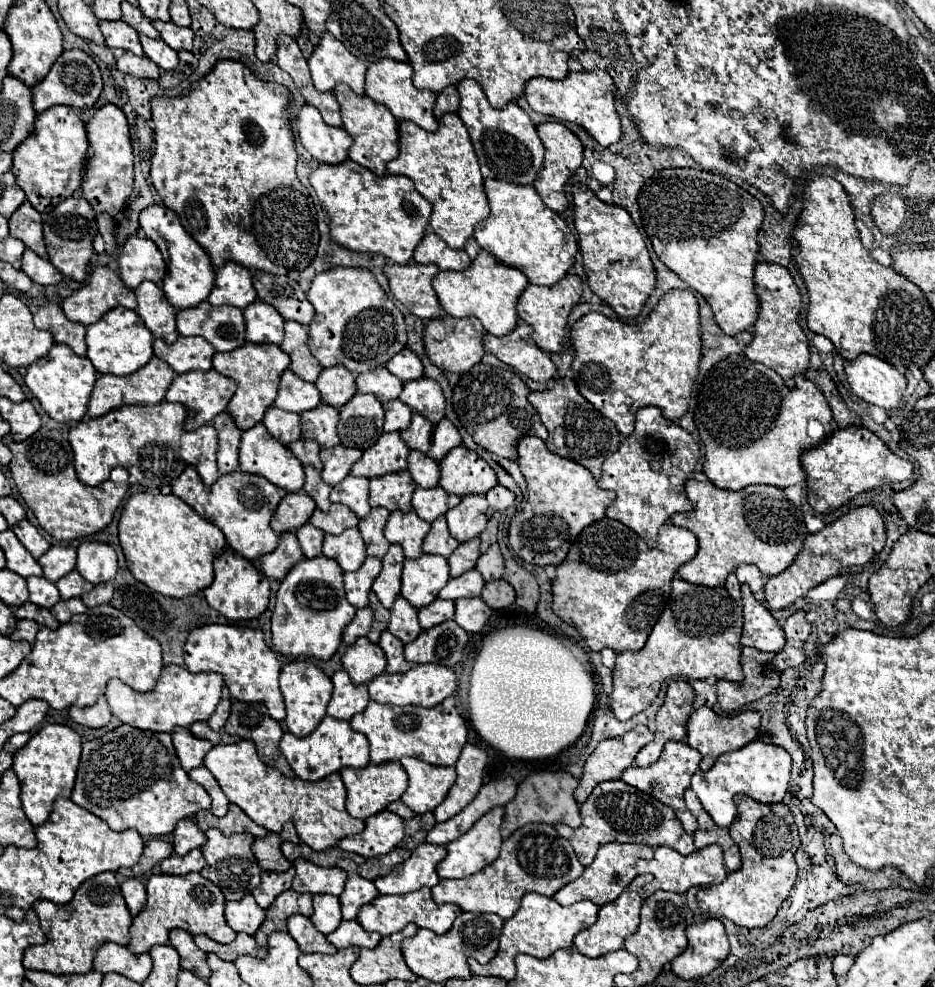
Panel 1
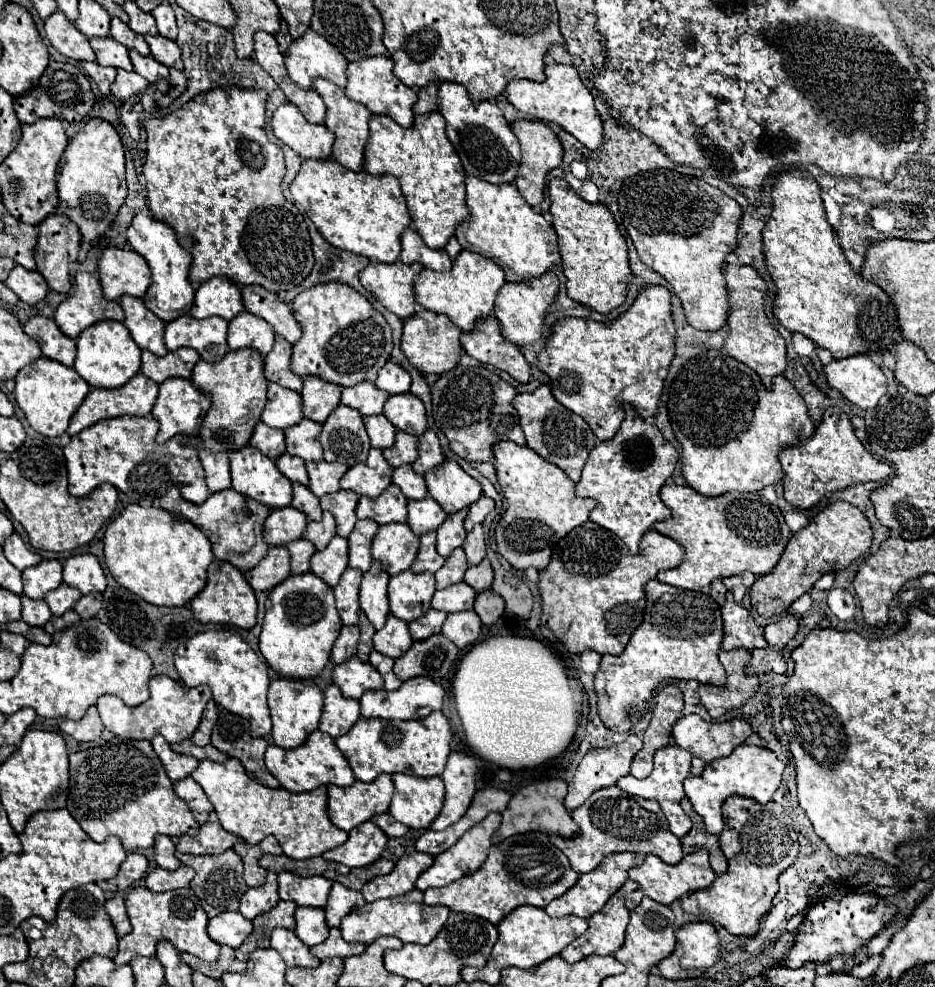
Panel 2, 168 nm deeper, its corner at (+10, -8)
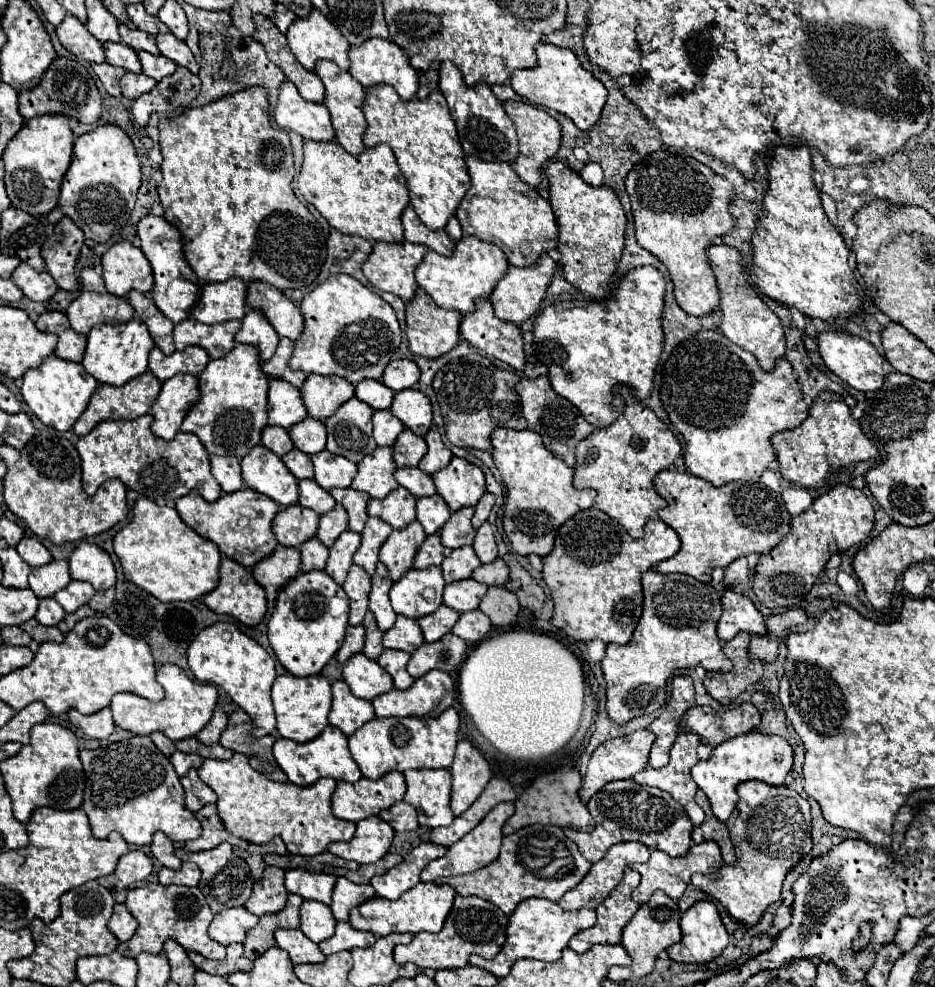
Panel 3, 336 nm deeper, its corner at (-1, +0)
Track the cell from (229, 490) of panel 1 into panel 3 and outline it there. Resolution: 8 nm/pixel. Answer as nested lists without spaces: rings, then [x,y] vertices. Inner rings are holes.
[[[248,487],[234,493],[226,493],[214,503],[208,503],[200,493],[188,493],[182,499],[176,499],[176,511],[188,527],[192,527],[202,537],[214,541],[226,557],[248,569],[254,567],[266,555],[270,555],[278,545],[272,533],[272,519],[278,509],[280,505],[274,503],[270,497],[256,493]]]

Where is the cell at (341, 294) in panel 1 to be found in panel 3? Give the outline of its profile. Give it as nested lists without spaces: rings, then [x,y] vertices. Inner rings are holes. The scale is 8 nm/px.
[[[334,275],[312,289],[300,303],[304,333],[296,341],[290,369],[338,375],[350,383],[380,379],[400,345],[400,323],[394,309],[372,289],[350,275]]]

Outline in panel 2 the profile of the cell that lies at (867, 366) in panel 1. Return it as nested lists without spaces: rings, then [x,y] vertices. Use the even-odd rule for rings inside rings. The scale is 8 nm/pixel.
[[[869,355],[833,359],[823,371],[829,385],[861,409],[873,409],[887,393],[887,379]]]

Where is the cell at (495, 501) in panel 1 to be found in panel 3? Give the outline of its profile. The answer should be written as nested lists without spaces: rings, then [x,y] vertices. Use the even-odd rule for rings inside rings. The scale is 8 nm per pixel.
[[[486,493],[486,495],[478,501],[478,505],[476,505],[476,513],[474,513],[474,517],[472,517],[472,525],[474,525],[476,529],[488,519],[494,501],[496,501],[496,497],[494,497],[492,493]]]

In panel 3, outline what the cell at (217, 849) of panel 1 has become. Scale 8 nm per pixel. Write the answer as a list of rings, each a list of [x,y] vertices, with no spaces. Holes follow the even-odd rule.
[[[222,843],[222,845],[214,847],[214,849],[198,851],[198,853],[190,853],[184,847],[178,847],[176,855],[182,861],[194,861],[200,867],[202,879],[200,879],[198,887],[202,889],[202,893],[204,893],[210,909],[212,909],[212,913],[220,913],[220,911],[230,909],[230,907],[240,907],[240,905],[244,905],[248,901],[248,897],[252,893],[254,879],[250,875],[250,869],[248,869],[246,861],[232,851],[230,843]]]

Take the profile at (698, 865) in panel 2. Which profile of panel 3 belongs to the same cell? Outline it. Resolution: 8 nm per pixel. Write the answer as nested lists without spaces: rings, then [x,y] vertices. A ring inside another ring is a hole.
[[[704,841],[700,845],[692,845],[690,851],[682,857],[670,857],[664,851],[656,849],[656,851],[652,851],[652,855],[646,863],[632,863],[630,867],[642,875],[640,885],[632,893],[632,899],[636,903],[646,903],[648,897],[658,889],[662,889],[668,897],[678,901],[682,897],[682,893],[686,891],[686,887],[688,887],[694,873],[704,873],[704,875],[706,873],[716,873],[722,867],[722,855],[720,855],[720,849],[714,841]]]

